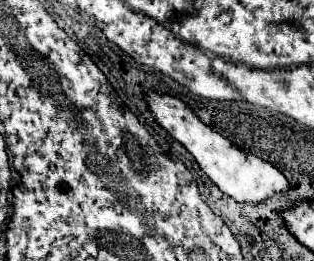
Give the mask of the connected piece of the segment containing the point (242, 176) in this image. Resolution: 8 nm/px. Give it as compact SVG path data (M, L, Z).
M147 90L145 92L145 104L147 104L149 112L153 114L155 122L161 128L165 128L171 134L171 138L181 142L193 154L199 168L209 176L209 180L223 194L235 198L237 202L259 204L259 202L265 202L271 194L277 194L277 192L283 192L289 188L287 178L273 164L261 160L259 156L253 156L251 152L237 148L225 136L211 130L207 124L203 124L197 118L197 114L181 98L175 98L169 94L159 94L155 90Z

